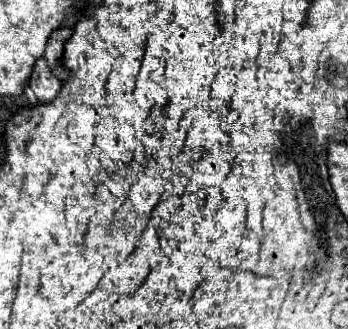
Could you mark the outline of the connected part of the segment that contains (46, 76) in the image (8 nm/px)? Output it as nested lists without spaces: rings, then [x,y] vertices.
[[[41,58],[41,60],[35,62],[29,86],[35,92],[35,96],[37,96],[39,102],[47,102],[47,100],[53,100],[59,94],[61,80],[51,72],[47,60]]]

